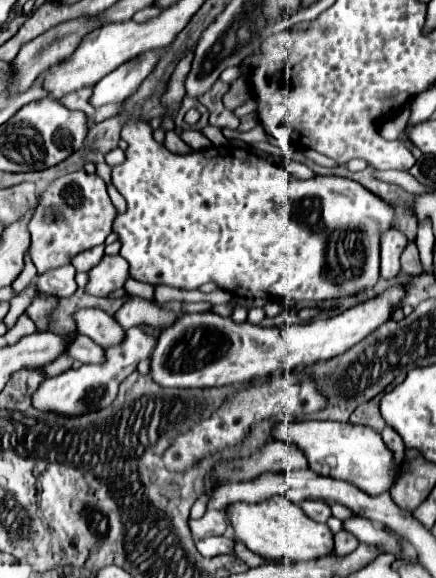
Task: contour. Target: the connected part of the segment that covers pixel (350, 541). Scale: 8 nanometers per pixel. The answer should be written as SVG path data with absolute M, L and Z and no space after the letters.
M341 530L333 538L333 546L335 546L333 556L347 556L359 546L359 542L357 542L357 538L353 538L353 534L347 534L345 530Z

